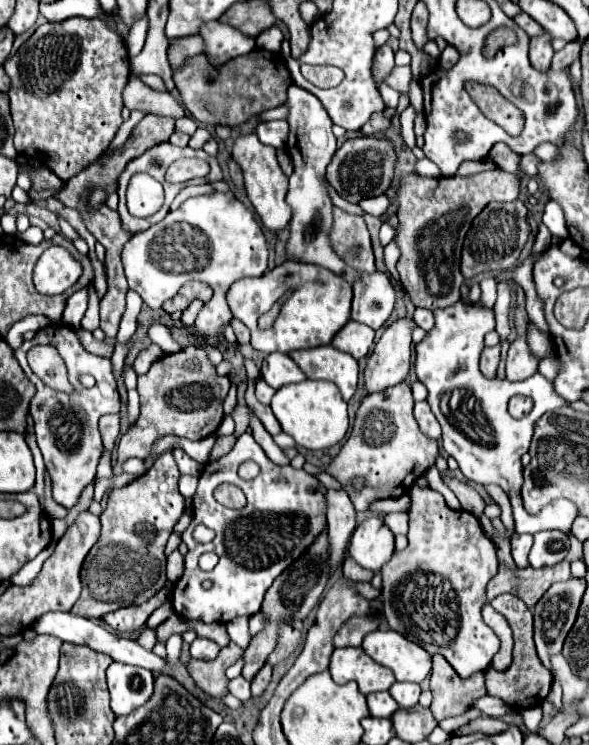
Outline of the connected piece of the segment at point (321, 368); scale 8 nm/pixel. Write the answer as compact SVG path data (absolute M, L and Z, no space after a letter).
M325 345L325 347L291 351L289 357L293 357L293 361L297 361L301 371L309 379L333 381L339 387L345 401L349 401L351 395L355 393L359 365L357 365L357 359L353 359L351 355L347 355L339 349L333 349L331 345Z

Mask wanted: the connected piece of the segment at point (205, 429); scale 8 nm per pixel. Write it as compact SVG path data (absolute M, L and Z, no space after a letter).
M187 347L155 361L145 373L145 387L137 387L141 397L141 417L121 437L117 449L119 459L113 473L121 473L121 463L129 457L149 457L153 441L163 435L179 435L187 439L205 439L213 435L223 419L223 399L227 397L229 387L229 377L219 377L201 349Z

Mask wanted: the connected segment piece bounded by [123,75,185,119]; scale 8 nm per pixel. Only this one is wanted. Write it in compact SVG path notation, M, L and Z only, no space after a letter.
M135 75L129 79L123 91L123 101L125 101L125 107L129 107L131 111L141 109L145 113L157 113L157 115L167 115L175 119L185 115L183 105L171 93L153 91L145 83L141 83L139 77Z

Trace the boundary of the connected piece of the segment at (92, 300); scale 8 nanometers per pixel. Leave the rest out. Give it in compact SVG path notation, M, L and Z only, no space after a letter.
M89 289L89 309L81 321L81 327L87 331L95 331L99 327L99 297L95 293L95 289Z

